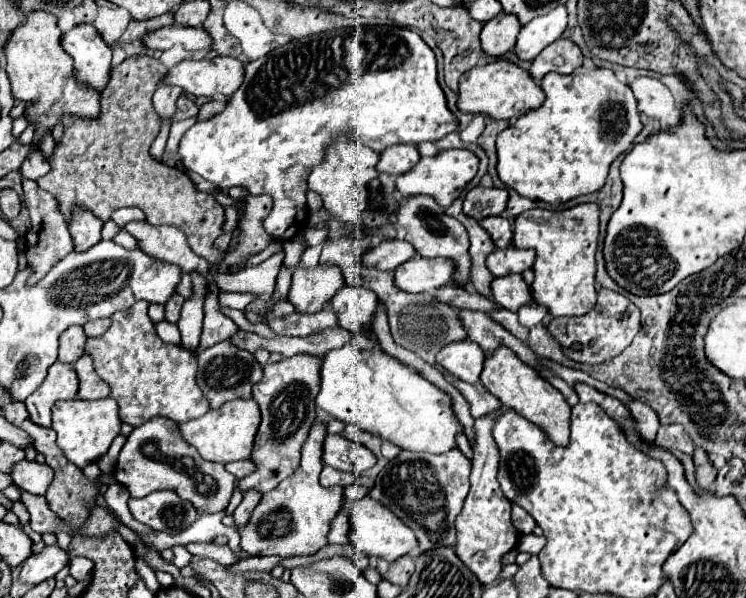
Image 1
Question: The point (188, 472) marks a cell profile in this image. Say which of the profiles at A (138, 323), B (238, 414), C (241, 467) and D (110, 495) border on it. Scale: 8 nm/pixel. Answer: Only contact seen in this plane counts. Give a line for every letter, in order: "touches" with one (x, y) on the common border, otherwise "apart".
A: touches (155, 416)
B: touches (196, 448)
C: touches (230, 472)
D: touches (124, 487)

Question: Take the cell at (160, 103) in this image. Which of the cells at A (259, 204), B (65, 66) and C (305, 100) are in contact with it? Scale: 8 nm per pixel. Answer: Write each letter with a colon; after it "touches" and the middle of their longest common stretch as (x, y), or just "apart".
A: touches (152, 101)
B: apart
C: apart

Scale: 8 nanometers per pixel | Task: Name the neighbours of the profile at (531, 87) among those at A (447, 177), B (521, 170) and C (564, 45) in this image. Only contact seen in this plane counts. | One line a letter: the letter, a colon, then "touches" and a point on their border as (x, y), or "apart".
A: apart
B: touches (533, 108)
C: touches (533, 78)

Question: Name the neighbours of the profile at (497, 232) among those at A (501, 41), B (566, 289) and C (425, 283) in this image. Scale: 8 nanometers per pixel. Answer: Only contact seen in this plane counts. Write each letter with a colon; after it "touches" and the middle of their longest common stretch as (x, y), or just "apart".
A: apart
B: touches (512, 234)
C: apart

